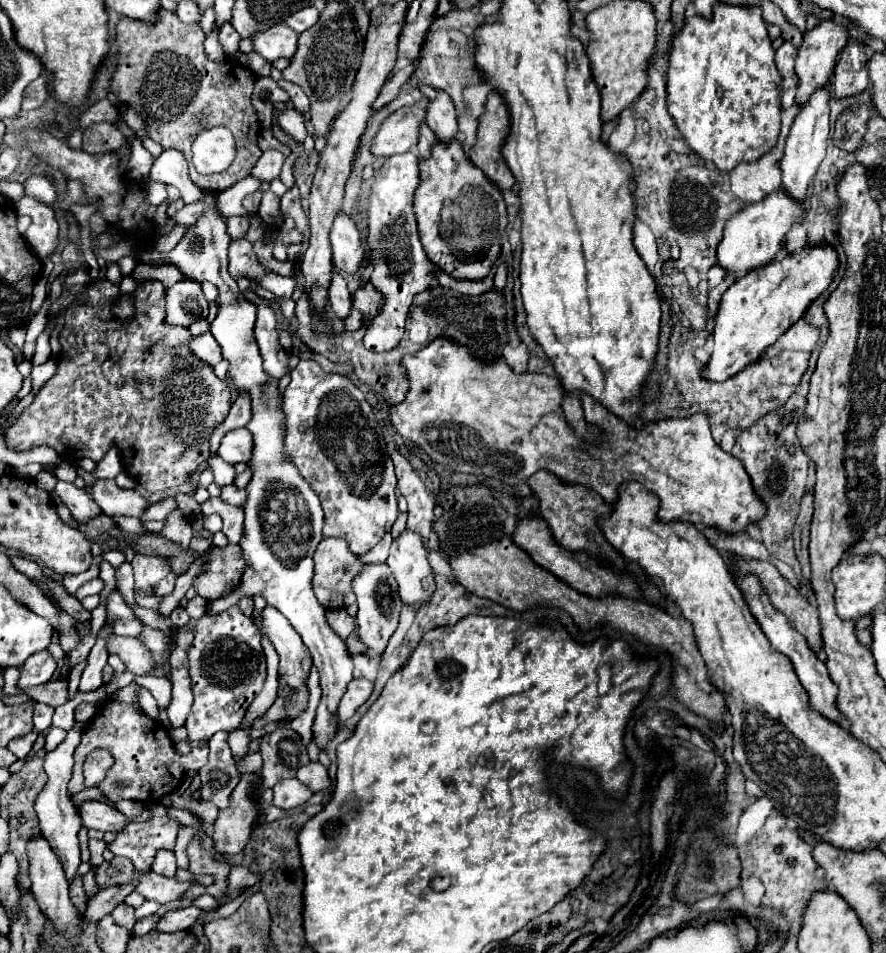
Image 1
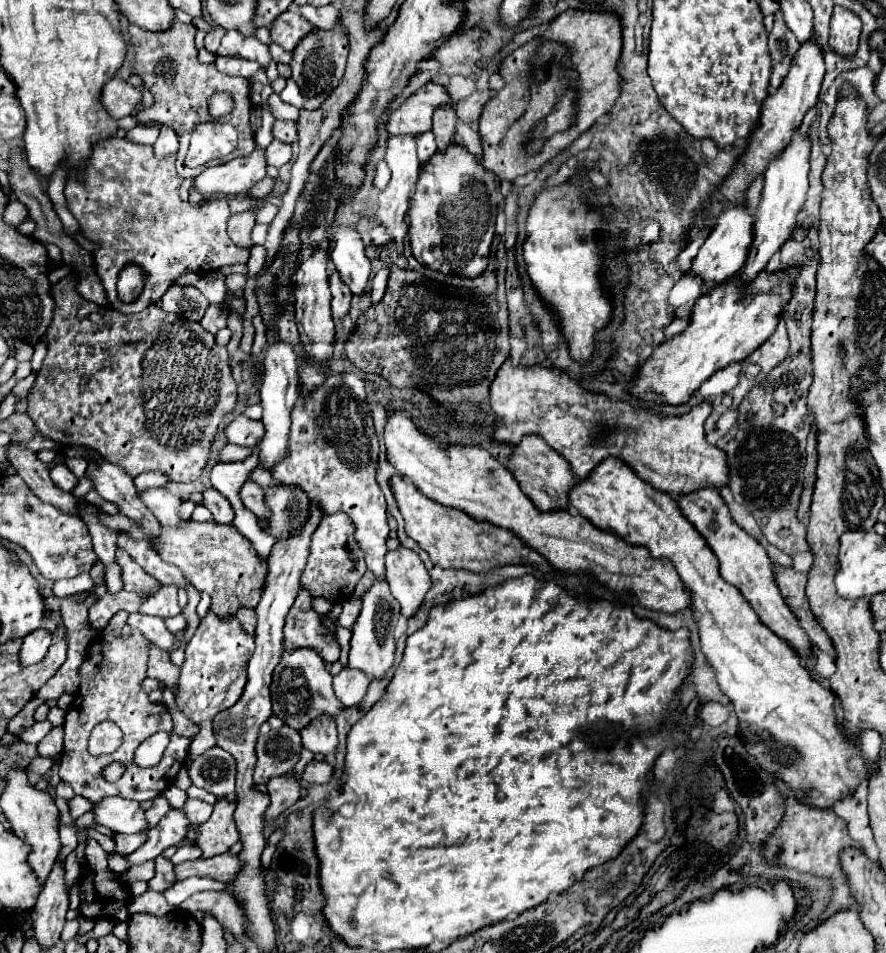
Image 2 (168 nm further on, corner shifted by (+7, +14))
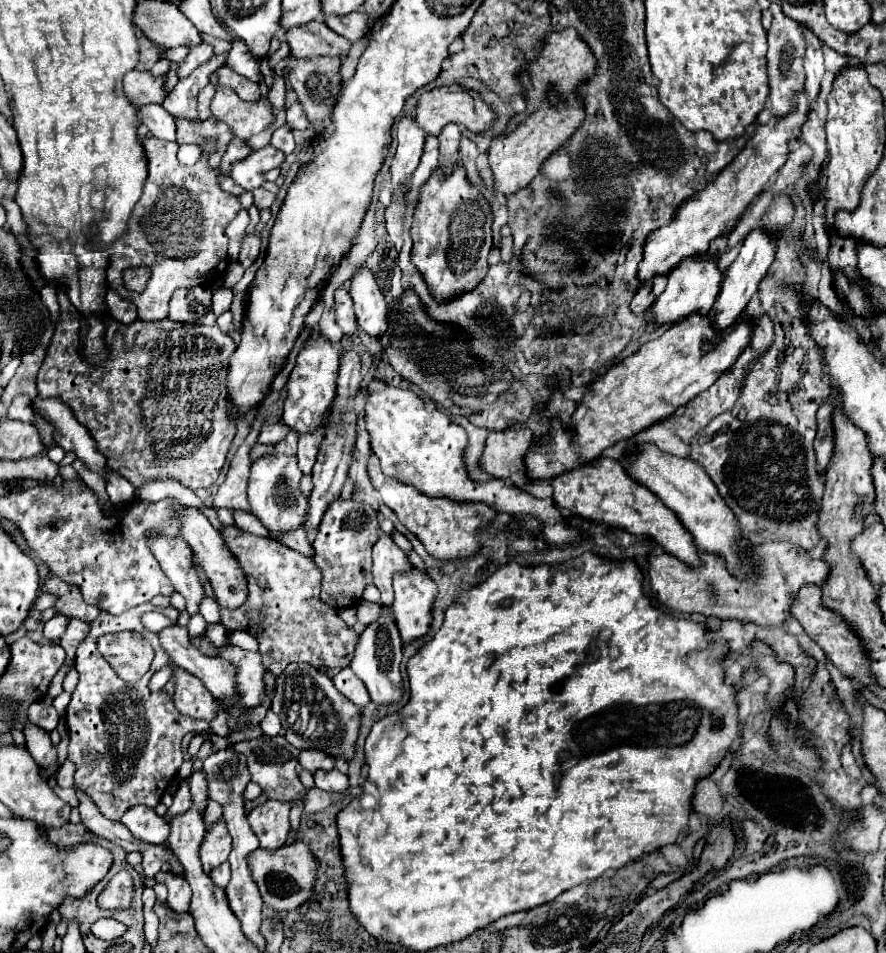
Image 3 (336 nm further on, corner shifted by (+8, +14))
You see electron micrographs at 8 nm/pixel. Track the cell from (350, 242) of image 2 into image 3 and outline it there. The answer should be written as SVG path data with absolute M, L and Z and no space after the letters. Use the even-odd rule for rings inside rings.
M366 266L356 268L352 278L348 280L348 292L354 302L358 326L372 338L378 338L386 330L388 304L380 286L376 284L374 274Z

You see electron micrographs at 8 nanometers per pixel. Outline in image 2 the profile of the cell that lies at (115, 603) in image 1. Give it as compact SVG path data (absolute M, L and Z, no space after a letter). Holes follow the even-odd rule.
M131 614L127 624L131 628L137 628L145 634L145 638L149 642L153 642L155 646L161 646L161 650L167 650L171 652L173 650L173 642L175 642L175 636L167 630L165 626L165 620L163 618L157 618L157 616L145 616L145 614Z

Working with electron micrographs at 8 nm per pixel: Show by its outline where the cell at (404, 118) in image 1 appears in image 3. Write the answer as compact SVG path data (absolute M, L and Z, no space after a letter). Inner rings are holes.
M442 86L442 88L434 88L428 90L420 96L416 112L412 116L412 120L426 132L432 136L438 136L440 130L450 124L450 122L458 122L464 124L468 130L472 132L484 132L492 122L494 122L494 112L490 110L490 106L474 92L474 90L466 90L462 86Z

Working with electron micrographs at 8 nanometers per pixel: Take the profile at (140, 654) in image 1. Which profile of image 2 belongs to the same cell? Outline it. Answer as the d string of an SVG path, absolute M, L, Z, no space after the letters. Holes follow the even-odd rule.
M151 644L147 672L149 672L149 678L161 680L177 696L177 682L179 682L181 668L171 662L169 652L165 652L165 650L161 650L161 648L157 648L157 646Z

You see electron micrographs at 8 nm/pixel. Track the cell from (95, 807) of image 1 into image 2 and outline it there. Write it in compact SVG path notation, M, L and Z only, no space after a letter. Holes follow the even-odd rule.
M103 798L97 806L93 806L97 822L107 826L111 832L117 834L137 834L147 832L149 824L145 822L145 810L125 798Z

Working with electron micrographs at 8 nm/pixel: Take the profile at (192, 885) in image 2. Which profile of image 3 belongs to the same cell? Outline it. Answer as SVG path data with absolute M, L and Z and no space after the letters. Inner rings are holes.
M220 864L218 868L214 868L214 870L210 872L210 878L212 878L212 882L214 882L216 886L224 888L224 886L228 884L228 878L230 878L230 866L228 866L228 864Z

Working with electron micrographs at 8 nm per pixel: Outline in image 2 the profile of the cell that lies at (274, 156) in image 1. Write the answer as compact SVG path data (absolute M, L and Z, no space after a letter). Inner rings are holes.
M277 120L275 122L275 138L287 144L293 144L297 140L297 122L291 120Z

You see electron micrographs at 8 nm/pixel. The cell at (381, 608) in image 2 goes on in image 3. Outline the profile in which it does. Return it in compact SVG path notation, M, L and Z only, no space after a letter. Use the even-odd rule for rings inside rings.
M382 606L382 614L376 622L368 624L360 634L360 640L352 658L352 672L366 684L372 702L390 704L398 702L402 696L402 676L400 676L400 658L402 658L402 640L392 618L390 606Z

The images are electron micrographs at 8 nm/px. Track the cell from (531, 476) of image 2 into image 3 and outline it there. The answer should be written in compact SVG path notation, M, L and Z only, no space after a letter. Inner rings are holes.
M504 430L492 432L486 440L484 456L480 460L482 468L494 478L508 478L518 488L526 488L530 478L526 476L524 456L534 444L534 434L530 430Z

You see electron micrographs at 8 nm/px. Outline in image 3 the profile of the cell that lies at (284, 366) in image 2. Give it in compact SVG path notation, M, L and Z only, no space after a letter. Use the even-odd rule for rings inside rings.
M288 428L286 438L274 444L274 454L258 458L250 470L248 502L252 506L252 514L256 514L262 520L262 524L274 534L298 528L300 522L304 522L304 508L308 508L306 496L298 490L302 474L296 462L296 442L298 442L298 432Z

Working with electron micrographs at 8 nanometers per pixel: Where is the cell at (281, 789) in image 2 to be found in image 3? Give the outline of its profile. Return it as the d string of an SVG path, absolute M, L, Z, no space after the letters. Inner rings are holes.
M268 800L266 804L254 808L248 814L248 824L252 832L258 836L262 848L276 850L284 846L290 830L288 814L290 814L290 804L280 800Z

